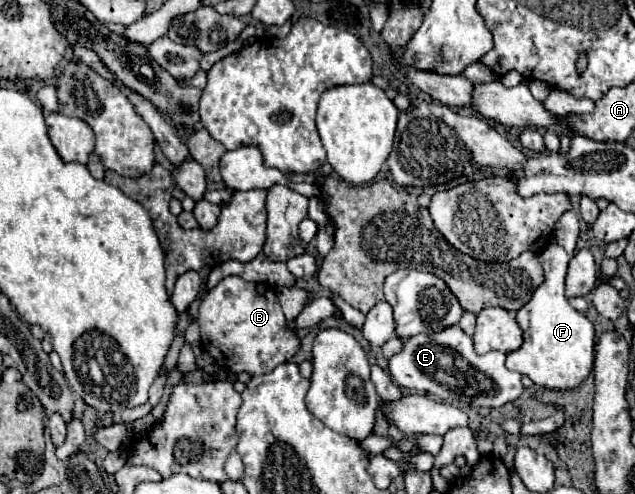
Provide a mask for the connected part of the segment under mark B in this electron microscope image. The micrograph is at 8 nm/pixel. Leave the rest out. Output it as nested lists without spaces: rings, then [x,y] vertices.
[[[239,277],[223,279],[201,301],[197,323],[203,345],[213,353],[215,359],[227,365],[225,355],[229,355],[229,361],[235,359],[235,363],[239,363],[239,369],[231,369],[235,375],[241,371],[251,375],[265,375],[279,363],[291,361],[299,349],[299,337],[291,331],[285,331],[285,315],[277,303],[275,289],[265,283],[249,283]]]

